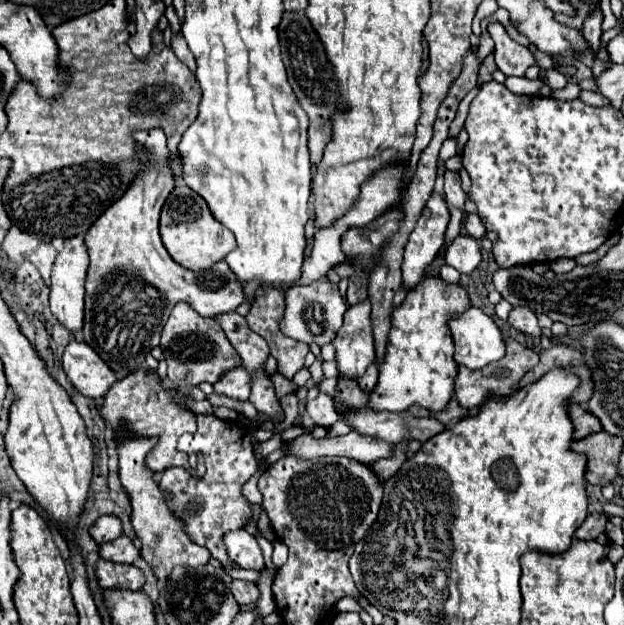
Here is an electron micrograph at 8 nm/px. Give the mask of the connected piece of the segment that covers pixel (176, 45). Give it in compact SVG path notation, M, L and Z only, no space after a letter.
M181 33L173 37L171 45L173 45L173 53L191 69L191 73L195 73L195 57L191 55L191 51L189 51L189 47L187 47L187 41L183 39Z

